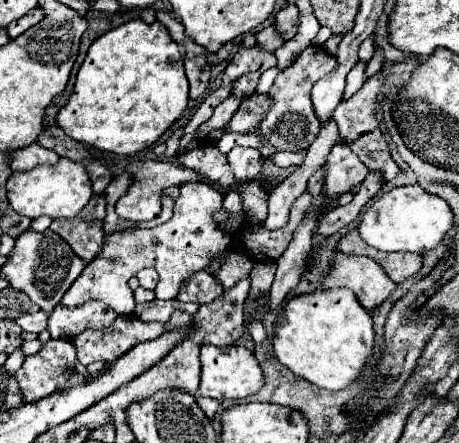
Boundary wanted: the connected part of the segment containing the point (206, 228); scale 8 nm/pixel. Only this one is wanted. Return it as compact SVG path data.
M184 183L174 205L174 215L166 223L152 229L128 229L122 233L106 235L104 249L96 255L92 263L82 271L82 275L72 283L72 287L60 299L64 307L78 307L90 299L98 299L110 305L118 315L130 315L136 305L133 290L128 287L128 279L144 267L154 267L159 281L154 289L155 297L171 300L178 295L184 281L192 273L204 269L216 251L232 243L232 235L224 233L216 221L214 213L222 209L224 195L210 187L208 183Z

